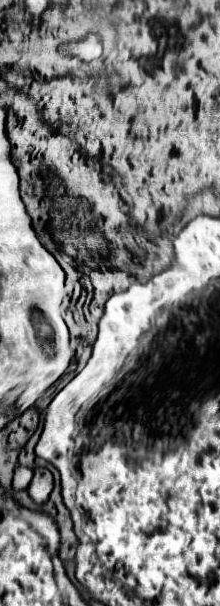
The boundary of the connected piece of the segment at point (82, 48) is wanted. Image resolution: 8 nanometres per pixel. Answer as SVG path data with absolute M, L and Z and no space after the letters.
M87 35L83 41L71 41L71 43L61 45L61 53L79 57L81 61L93 61L93 59L101 57L103 47L101 47L99 35Z

